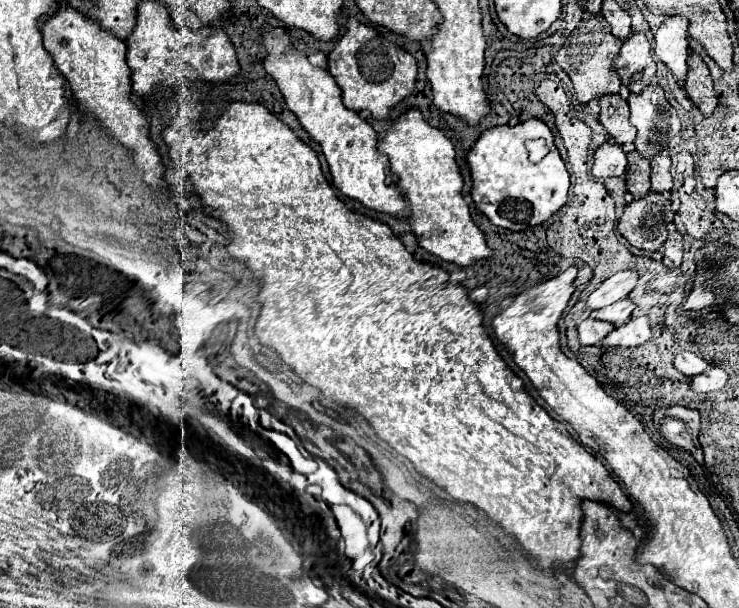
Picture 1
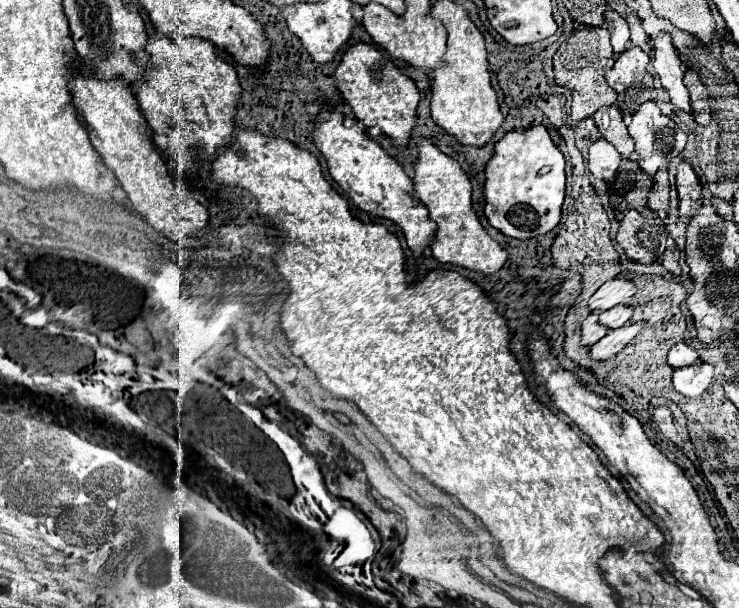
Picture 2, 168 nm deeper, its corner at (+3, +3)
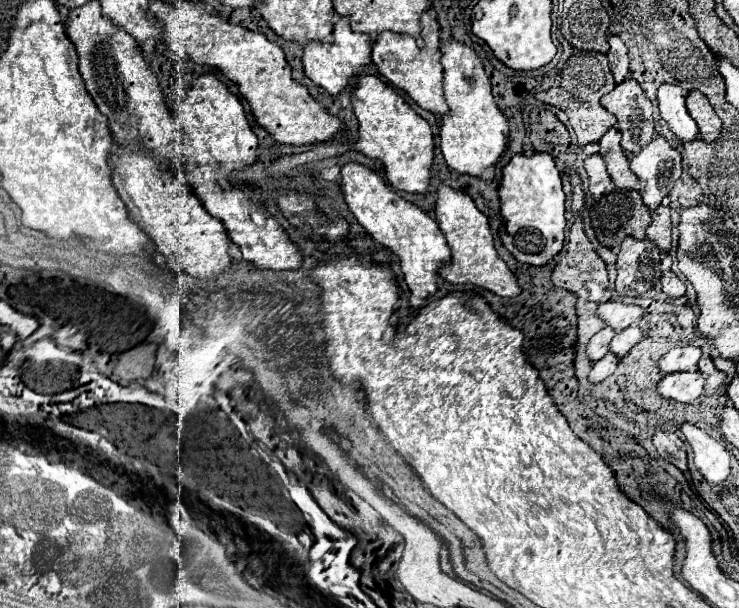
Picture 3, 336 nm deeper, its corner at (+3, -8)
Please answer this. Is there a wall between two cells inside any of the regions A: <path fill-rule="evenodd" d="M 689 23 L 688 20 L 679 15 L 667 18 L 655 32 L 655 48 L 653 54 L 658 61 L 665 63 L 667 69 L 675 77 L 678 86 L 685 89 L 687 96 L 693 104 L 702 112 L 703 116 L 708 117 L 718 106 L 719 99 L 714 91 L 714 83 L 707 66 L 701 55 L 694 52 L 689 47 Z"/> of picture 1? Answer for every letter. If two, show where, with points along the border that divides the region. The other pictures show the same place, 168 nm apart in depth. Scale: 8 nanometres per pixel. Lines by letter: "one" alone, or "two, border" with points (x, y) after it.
A: two, border (691, 50), (687, 57), (687, 68), (683, 86)

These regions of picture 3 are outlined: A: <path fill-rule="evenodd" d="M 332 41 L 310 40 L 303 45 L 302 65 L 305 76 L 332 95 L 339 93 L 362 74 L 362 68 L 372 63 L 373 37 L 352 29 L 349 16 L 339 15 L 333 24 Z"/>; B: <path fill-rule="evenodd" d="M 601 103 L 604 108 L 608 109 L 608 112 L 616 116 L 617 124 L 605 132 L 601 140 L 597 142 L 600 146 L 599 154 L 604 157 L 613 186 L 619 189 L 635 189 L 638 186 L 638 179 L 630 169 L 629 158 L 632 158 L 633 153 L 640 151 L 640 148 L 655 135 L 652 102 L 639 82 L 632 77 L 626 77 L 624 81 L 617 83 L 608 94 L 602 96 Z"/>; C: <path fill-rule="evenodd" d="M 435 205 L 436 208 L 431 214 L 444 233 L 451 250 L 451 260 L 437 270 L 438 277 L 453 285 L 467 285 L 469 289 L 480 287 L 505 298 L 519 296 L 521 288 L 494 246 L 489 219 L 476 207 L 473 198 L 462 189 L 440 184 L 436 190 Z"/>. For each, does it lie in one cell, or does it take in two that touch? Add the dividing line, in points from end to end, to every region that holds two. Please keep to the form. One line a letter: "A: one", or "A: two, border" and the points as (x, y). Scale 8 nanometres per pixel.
A: one
B: two, border (615, 127), (620, 133), (620, 144), (628, 158)
C: one

